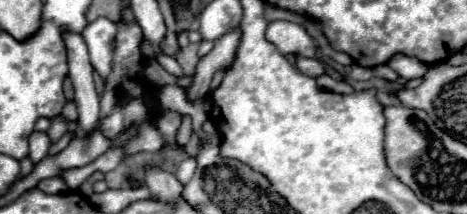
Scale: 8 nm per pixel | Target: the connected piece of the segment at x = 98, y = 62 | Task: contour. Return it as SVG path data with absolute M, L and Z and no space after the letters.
M98 19L82 31L84 41L88 45L90 63L102 81L110 77L114 71L114 43L118 35L118 27L108 19Z

